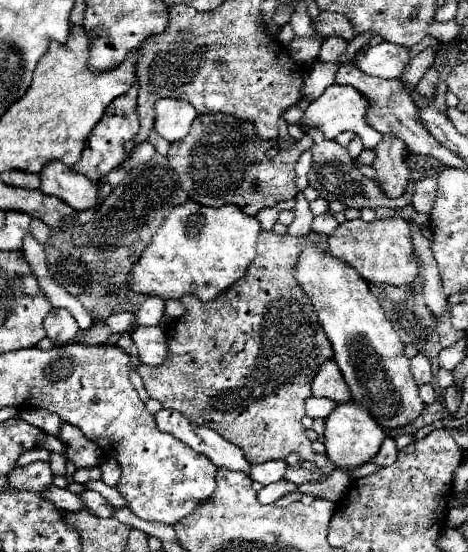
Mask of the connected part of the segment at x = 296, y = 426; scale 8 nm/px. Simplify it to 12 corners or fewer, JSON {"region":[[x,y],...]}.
{"region":[[261,232],[247,274],[181,298],[149,398],[251,464],[335,470],[301,418],[333,358],[295,280]]}

